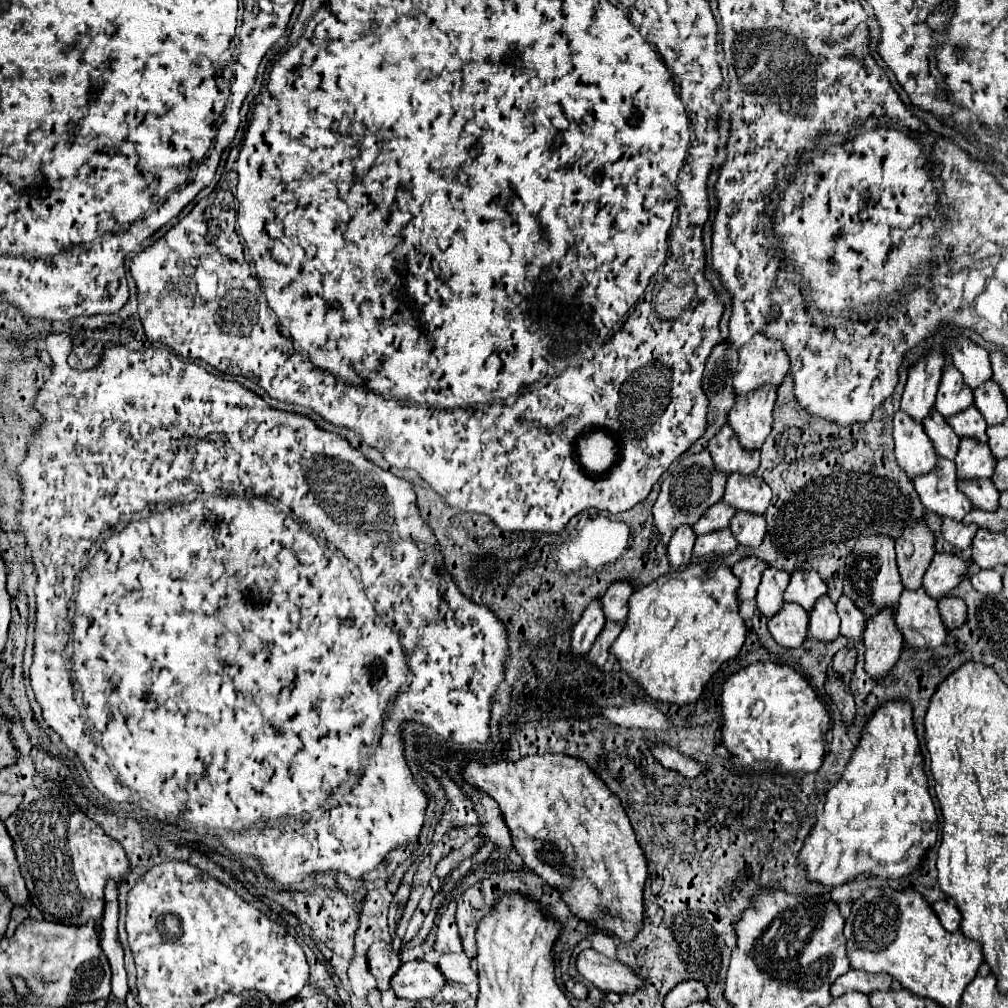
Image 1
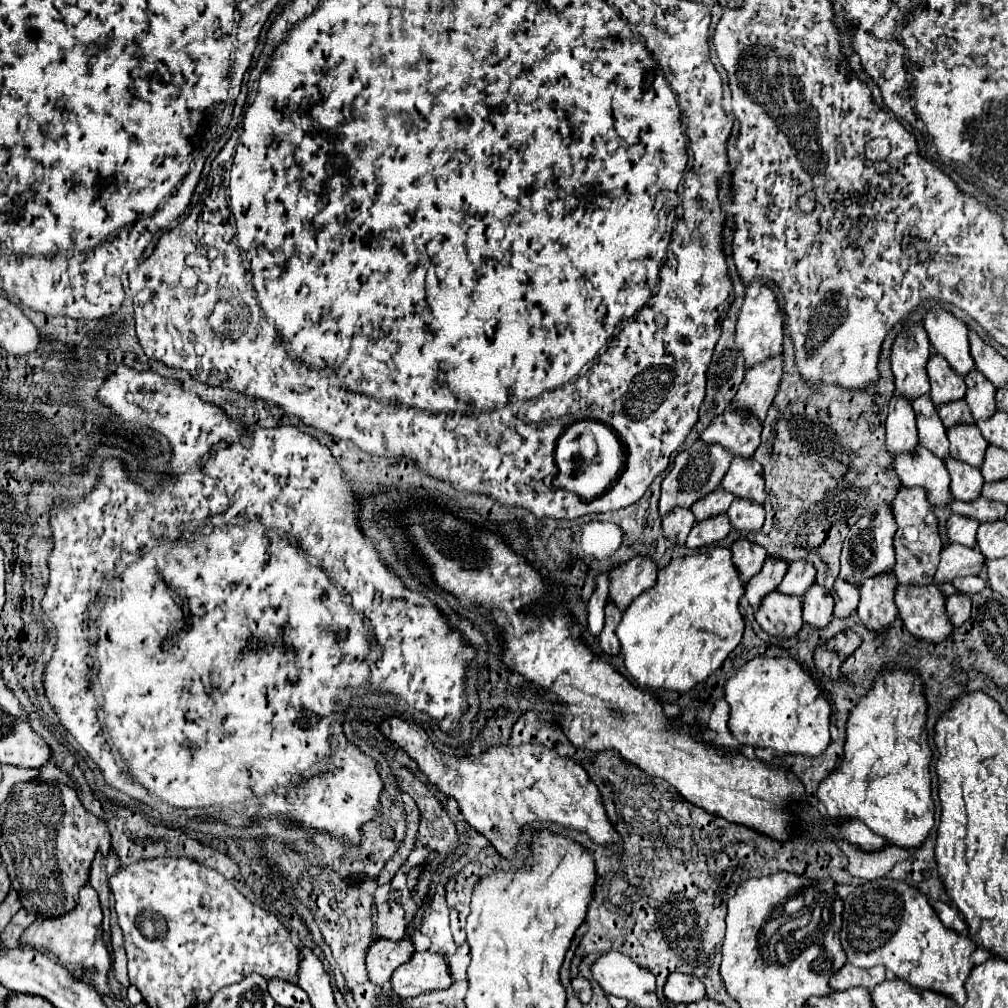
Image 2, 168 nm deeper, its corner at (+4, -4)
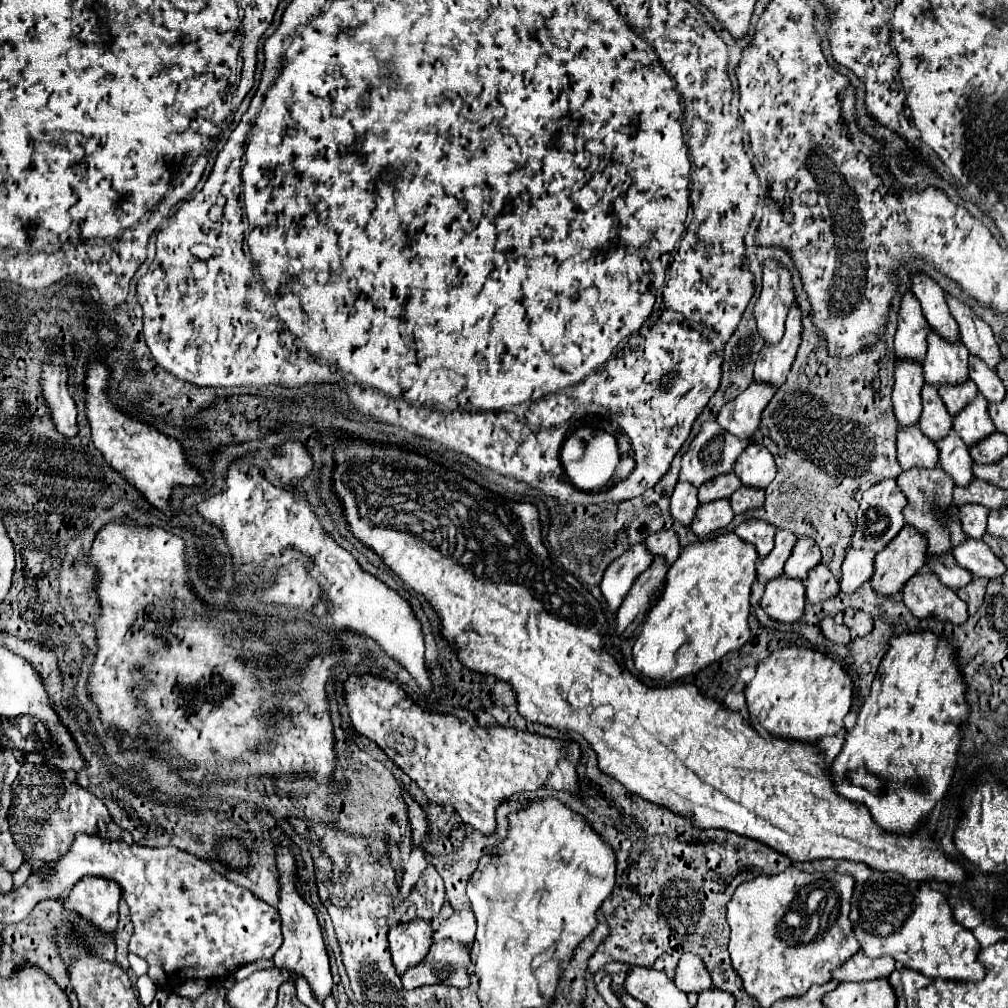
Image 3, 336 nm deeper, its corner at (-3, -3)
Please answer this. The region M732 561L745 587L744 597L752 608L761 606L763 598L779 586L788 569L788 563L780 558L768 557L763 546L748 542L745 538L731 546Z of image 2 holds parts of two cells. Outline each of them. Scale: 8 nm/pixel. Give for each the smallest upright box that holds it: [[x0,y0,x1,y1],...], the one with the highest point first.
[[731,538,768,585],[744,557,788,608]]

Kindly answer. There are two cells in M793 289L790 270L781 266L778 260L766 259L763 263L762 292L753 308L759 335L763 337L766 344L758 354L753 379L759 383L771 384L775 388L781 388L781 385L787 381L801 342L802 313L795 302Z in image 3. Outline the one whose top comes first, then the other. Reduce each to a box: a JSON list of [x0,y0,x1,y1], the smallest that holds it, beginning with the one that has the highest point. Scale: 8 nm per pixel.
[[753,260,795,344],[754,302,802,388]]

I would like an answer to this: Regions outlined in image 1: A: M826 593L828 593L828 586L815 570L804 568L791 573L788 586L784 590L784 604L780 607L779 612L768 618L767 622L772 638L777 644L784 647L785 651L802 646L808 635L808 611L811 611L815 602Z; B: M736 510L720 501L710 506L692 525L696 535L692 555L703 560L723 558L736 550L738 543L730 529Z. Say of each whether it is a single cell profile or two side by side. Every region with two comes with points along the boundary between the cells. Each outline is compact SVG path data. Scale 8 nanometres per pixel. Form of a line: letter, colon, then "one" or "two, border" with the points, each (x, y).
A: two, border (784, 602), (793, 601), (807, 611)
B: two, border (729, 527), (722, 527), (696, 535)

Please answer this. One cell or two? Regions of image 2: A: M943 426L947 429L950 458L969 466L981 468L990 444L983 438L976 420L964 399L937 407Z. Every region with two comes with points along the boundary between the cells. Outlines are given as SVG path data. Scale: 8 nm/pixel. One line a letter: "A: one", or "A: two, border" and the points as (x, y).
A: two, border (975, 425), (961, 423), (947, 429)

